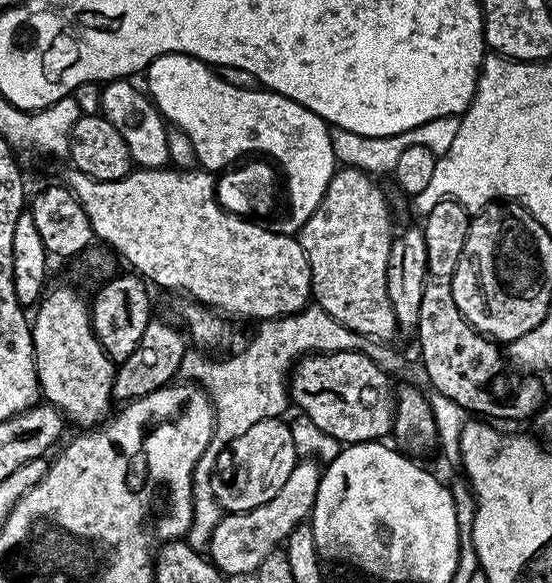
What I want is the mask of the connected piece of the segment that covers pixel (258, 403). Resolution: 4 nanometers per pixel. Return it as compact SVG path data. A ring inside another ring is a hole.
M310 303L305 306L305 308L300 309L297 313L289 313L285 317L275 317L267 321L262 321L260 324L256 326L258 329L254 331L253 338L250 339L249 342L246 343L245 346L242 347L238 353L233 353L230 357L213 357L217 355L210 355L208 352L202 351L197 347L189 347L186 348L185 354L183 355L183 363L181 364L181 372L180 376L182 378L188 379L190 382L196 383L201 386L202 389L205 390L206 393L209 394L212 402L213 402L213 412L215 414L215 420L213 422L213 438L211 439L211 443L208 447L203 451L203 455L199 459L199 463L193 469L193 522L191 523L191 527L189 528L187 534L187 540L191 548L196 549L198 551L204 550L206 546L208 546L209 540L211 539L211 535L215 531L215 527L221 522L223 516L223 510L221 504L217 502L215 499L215 495L213 494L213 475L217 472L219 468L219 462L217 462L217 456L224 454L226 450L232 446L232 443L235 439L239 439L239 435L244 435L247 431L247 427L255 427L255 423L259 423L263 419L271 419L272 417L281 417L284 414L285 408L290 408L291 398L289 395L289 387L287 384L287 378L290 376L291 370L294 364L301 360L302 357L306 355L312 355L314 353L339 353L342 351L356 351L358 353L366 353L369 358L374 361L379 368L384 369L386 373L393 375L396 374L397 368L399 367L399 357L401 355L397 349L389 349L388 344L382 343L380 341L375 341L371 337L364 337L363 335L359 335L355 331L351 331L347 327L343 327L343 323L339 323L336 321L334 317L331 315L327 315L327 311L323 311L320 305L316 303Z

